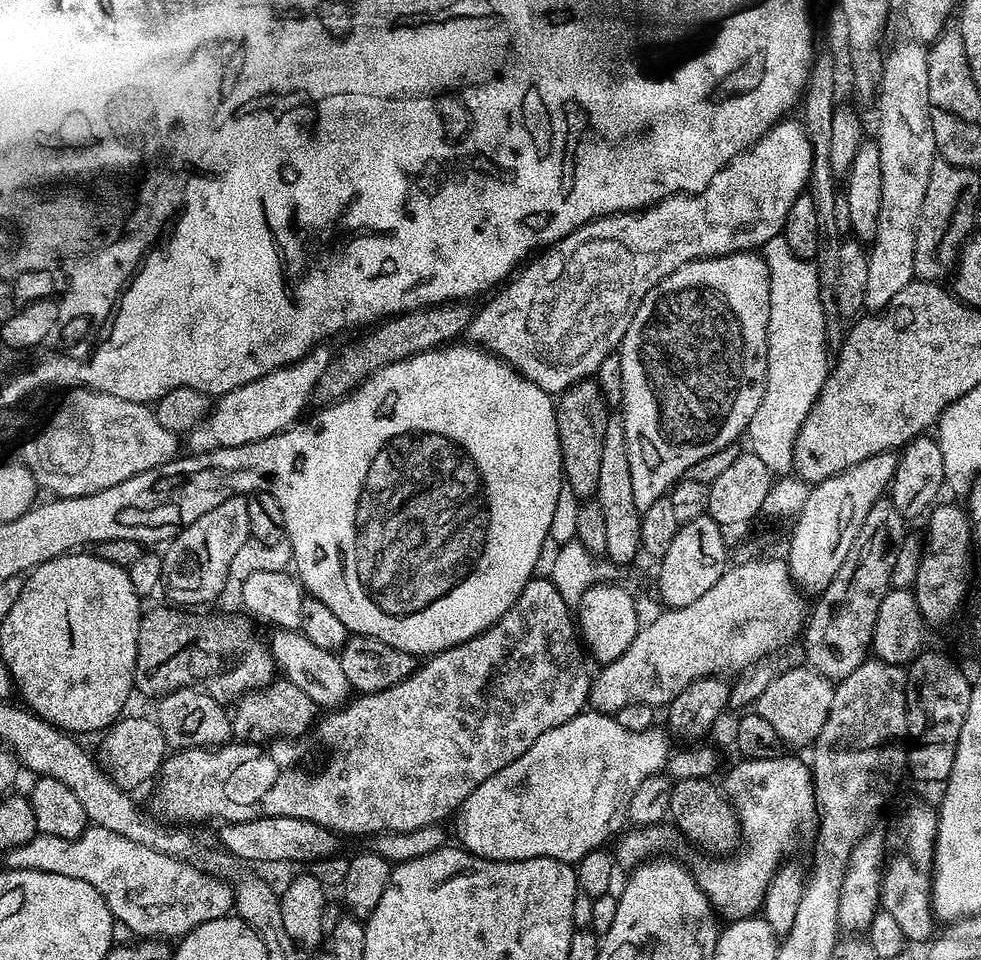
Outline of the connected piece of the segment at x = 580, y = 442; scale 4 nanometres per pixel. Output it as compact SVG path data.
M583 386L573 389L559 401L556 421L567 491L572 492L578 502L595 502L598 498L598 485L602 482L602 454L606 451L610 413L602 406L602 398L596 393L595 387Z

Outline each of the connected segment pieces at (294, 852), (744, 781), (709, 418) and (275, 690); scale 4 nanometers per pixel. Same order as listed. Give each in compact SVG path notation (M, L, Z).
M263 816L260 819L233 821L225 823L221 828L220 840L223 849L247 864L320 860L334 853L340 842L334 832L318 826L317 823L285 816Z
M785 754L778 758L762 758L761 760L741 759L728 772L728 777L722 780L722 787L732 804L736 807L736 817L740 820L741 841L735 852L721 855L719 858L704 858L694 867L694 875L698 886L706 894L712 904L712 911L717 917L725 921L745 920L748 916L755 916L761 911L764 895L780 865L789 859L788 856L796 848L796 839L800 831L808 823L815 821L818 816L816 787L812 784L812 770L796 756Z
M733 258L731 260L710 260L705 264L696 264L687 268L682 274L670 278L644 303L644 309L638 314L634 326L624 339L624 347L620 349L624 383L624 411L622 423L626 434L626 460L630 462L630 482L634 485L634 498L643 506L661 499L683 477L690 466L698 466L705 458L714 458L714 454L722 454L735 449L740 435L747 433L754 422L754 414L762 410L762 398L766 398L768 385L768 343L770 342L770 278L768 270L756 258Z
M285 678L273 679L271 684L265 684L262 688L254 688L244 693L235 701L234 707L231 709L230 719L232 721L232 735L240 742L260 742L263 736L267 738L295 738L303 736L309 728L312 727L318 716L318 707L307 697L302 690L292 685Z

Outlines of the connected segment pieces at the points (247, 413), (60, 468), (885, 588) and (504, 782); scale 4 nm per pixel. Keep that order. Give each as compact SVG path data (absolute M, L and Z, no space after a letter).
M325 345L301 356L297 362L288 364L270 378L259 380L243 389L217 399L214 412L202 426L187 433L188 450L191 453L206 453L218 448L238 446L245 442L271 439L283 433L302 412L313 397L320 376L332 361L332 352Z
M74 390L64 399L50 416L50 479L57 490L57 499L99 493L174 460L179 437L152 412L149 405L97 391Z
M881 506L873 513L866 530L858 534L858 542L846 554L846 562L838 566L838 574L830 578L816 605L811 605L806 627L802 632L807 663L823 673L828 680L844 680L858 666L869 659L874 634L874 622L878 622L878 607L885 594L894 590L893 576L897 560L906 537L905 521L892 506Z
M585 710L580 715L570 718L570 722L546 730L546 734L542 734L542 738L538 738L538 742L534 742L534 746L530 746L530 750L526 750L526 754L522 754L522 758L510 762L510 766L502 766L502 770L498 770L498 774L490 774L490 778L486 778L486 782L482 782L482 786L478 786L478 790L471 792L462 801L460 807L454 813L456 836L461 840L457 841L467 851L474 853L476 856L482 856L485 860L554 858L575 865L583 856L590 854L590 850L605 847L609 843L607 840L610 839L609 841L611 841L629 823L628 811L630 810L630 798L634 798L634 790L638 790L638 786L642 786L642 782L646 782L648 776L655 776L665 771L665 764L670 755L670 747L668 748L670 736L663 727L661 728L660 726L653 726L641 732L625 730L622 726L618 726L615 715L595 710Z

